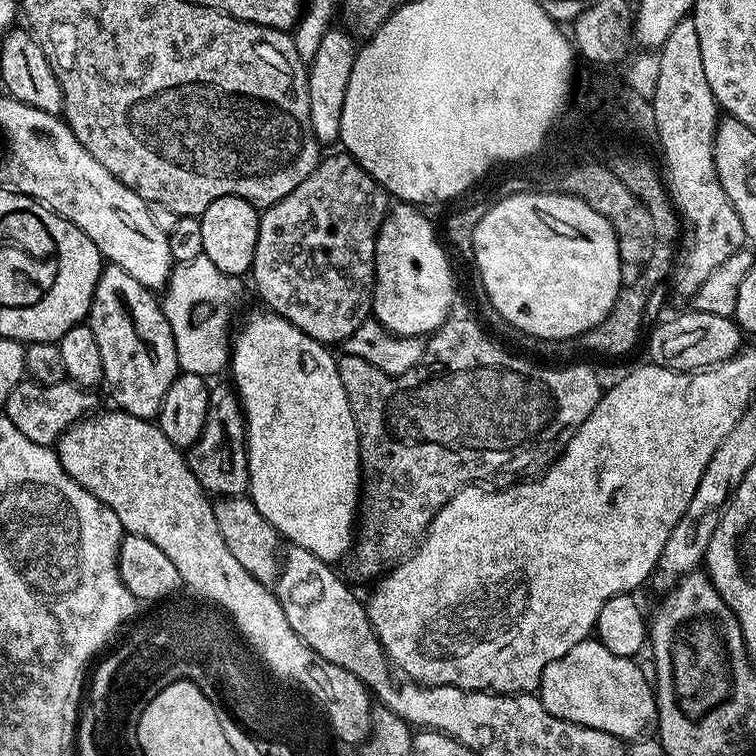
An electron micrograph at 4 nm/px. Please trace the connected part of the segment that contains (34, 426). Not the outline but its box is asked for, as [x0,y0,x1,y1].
[2,378,97,446]

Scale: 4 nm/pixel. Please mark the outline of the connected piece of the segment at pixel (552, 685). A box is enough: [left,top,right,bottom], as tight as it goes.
[538,638,657,740]

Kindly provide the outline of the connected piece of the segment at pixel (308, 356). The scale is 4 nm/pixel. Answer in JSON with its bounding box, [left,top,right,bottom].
[230,310,360,562]

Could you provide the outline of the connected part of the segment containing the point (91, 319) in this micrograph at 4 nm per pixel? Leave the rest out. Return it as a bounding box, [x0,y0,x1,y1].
[87,264,180,420]

